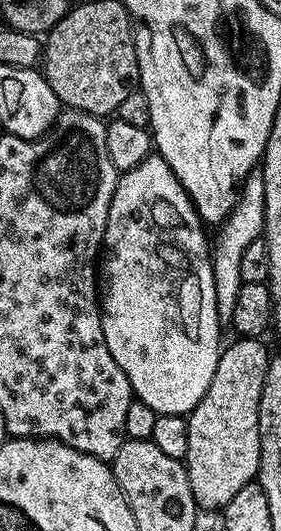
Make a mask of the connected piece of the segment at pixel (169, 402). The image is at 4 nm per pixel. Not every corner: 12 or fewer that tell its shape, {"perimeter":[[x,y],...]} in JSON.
{"perimeter":[[164,158],[117,181],[110,356],[157,416],[220,359],[214,266]]}

